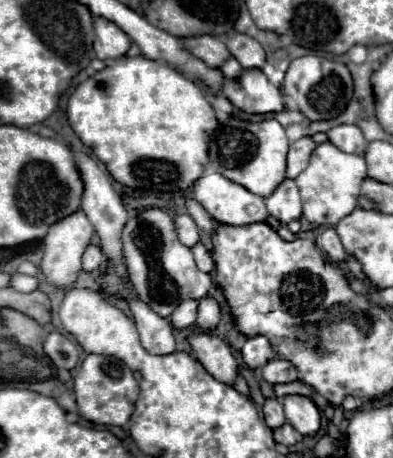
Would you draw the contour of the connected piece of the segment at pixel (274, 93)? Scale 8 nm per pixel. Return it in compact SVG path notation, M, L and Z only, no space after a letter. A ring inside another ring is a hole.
M244 70L236 80L224 80L222 94L242 112L268 114L282 112L284 102L280 88L274 86L262 70Z

